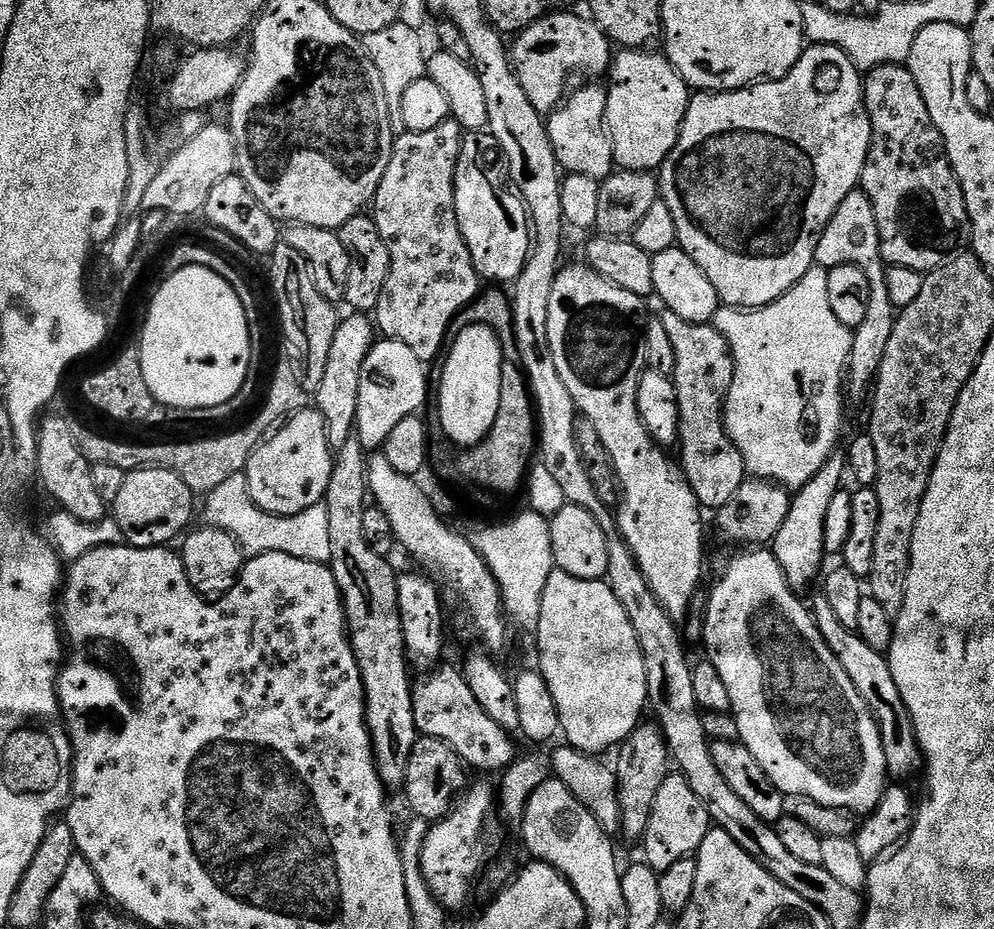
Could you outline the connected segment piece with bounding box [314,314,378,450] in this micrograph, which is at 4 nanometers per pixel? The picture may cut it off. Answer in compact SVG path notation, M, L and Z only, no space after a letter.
M364 314L345 315L338 326L338 334L334 334L322 382L314 389L314 407L326 422L326 438L333 450L346 446L346 442L350 442L356 431L358 386L362 382L362 364L366 362L366 356L370 354L377 339L378 332L373 321Z

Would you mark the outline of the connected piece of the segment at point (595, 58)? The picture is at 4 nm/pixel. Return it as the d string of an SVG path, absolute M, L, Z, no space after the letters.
M572 12L545 14L528 28L521 28L516 41L511 41L510 57L512 69L516 71L522 90L526 90L534 110L541 114L553 111L565 99L567 76L577 72L584 78L600 78L611 69L614 45L608 35L587 15L575 16Z

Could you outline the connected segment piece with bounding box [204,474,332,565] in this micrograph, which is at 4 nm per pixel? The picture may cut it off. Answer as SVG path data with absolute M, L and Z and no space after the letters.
M244 474L222 482L222 486L218 486L213 492L207 493L205 500L208 500L204 504L204 516L208 519L205 521L213 528L221 528L229 532L240 543L240 548L244 552L245 557L251 558L277 552L278 554L290 554L294 558L306 558L310 562L331 565L330 529L328 528L324 503L321 502L310 506L310 510L302 510L293 516L275 516L269 512L264 512L252 501L252 495L248 489L248 478Z

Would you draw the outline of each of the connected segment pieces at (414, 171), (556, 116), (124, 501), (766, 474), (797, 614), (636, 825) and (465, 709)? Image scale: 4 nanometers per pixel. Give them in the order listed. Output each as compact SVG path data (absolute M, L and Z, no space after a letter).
M449 118L442 122L442 126L434 126L434 130L405 131L403 135L397 135L392 141L390 166L386 166L386 174L382 174L374 201L378 234L382 234L386 250L390 250L390 274L382 290L382 298L378 298L374 324L387 339L410 346L420 360L431 362L436 355L441 355L449 339L448 327L453 327L456 315L482 291L482 278L470 258L456 213L456 163L465 133L458 121Z
M588 82L585 88L569 95L566 102L561 103L547 117L546 123L550 142L554 146L556 161L565 173L586 174L586 178L605 180L614 171L612 143L608 140L608 130L604 123L604 111L608 101L607 87L600 82Z
M138 468L128 473L126 482L122 482L122 491L116 500L111 501L110 512L118 526L122 526L124 539L131 547L163 548L171 545L171 540L189 527L192 500L194 494L186 482L182 482L182 478L178 478L178 474L169 468Z
M813 266L797 284L790 289L782 298L770 302L764 308L745 310L742 308L730 308L721 306L710 321L712 327L717 328L724 335L726 342L732 351L734 358L734 378L730 382L728 397L724 403L724 429L728 431L728 437L738 446L738 454L742 454L744 471L749 477L758 480L774 480L777 484L783 484L789 490L795 490L806 486L810 478L826 466L826 462L837 451L840 435L844 432L844 404L846 405L846 369L848 355L852 349L852 332L838 318L834 318L834 310L830 310L830 294L826 290L828 281L828 269Z
M740 550L736 557L724 568L724 573L716 580L712 593L708 596L708 605L702 615L702 645L708 651L707 663L712 664L722 674L722 682L726 682L726 690L730 690L732 699L732 716L735 717L738 726L739 743L745 744L758 758L758 766L766 770L770 782L785 796L805 796L813 800L815 804L821 804L824 808L841 808L853 814L870 814L878 806L885 788L889 787L890 777L886 766L886 754L882 750L882 734L880 728L874 722L871 710L866 706L862 694L854 690L854 682L838 666L838 658L830 654L830 646L822 638L822 634L816 625L816 617L812 615L809 605L799 600L797 589L791 588L784 577L782 566L778 566L776 556L771 550L764 552L752 552L756 550Z
M641 723L623 744L619 745L620 757L614 763L616 794L620 807L620 832L630 839L639 841L650 822L650 810L658 794L658 786L670 774L670 753L664 733L655 723Z
M437 667L427 673L421 679L424 681L421 684L419 681L412 689L412 709L417 733L446 742L460 755L469 769L503 773L504 769L509 768L518 758L513 737L482 710L482 706L478 704L473 691L467 685L463 671L459 667L444 667Z

